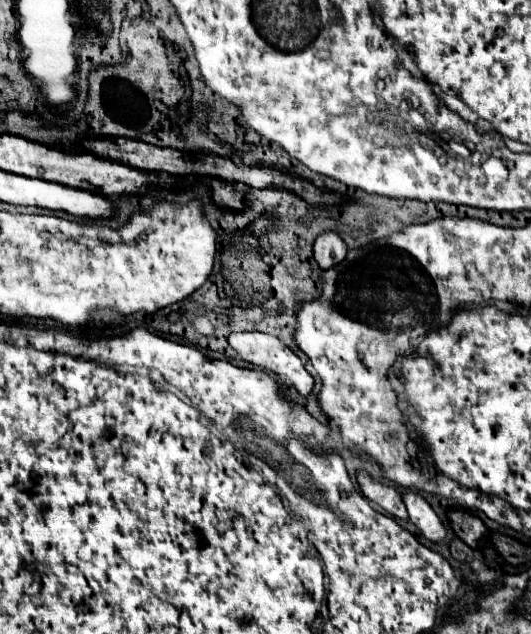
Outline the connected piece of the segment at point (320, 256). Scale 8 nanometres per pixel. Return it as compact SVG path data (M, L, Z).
M327 232L327 234L321 234L315 240L313 252L315 252L315 260L317 260L319 268L327 270L327 268L331 268L331 266L335 266L335 264L345 260L347 246L345 246L345 242L341 240L339 234Z

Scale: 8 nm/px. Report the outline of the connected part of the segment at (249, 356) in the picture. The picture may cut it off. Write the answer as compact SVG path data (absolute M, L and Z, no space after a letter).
M237 332L229 336L229 344L243 360L287 378L301 396L307 398L311 394L315 384L313 376L305 370L299 356L279 338L263 332Z

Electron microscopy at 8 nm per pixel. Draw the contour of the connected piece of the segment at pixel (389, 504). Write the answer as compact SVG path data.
M357 470L357 482L359 482L359 488L361 492L375 504L379 504L383 510L387 510L391 516L395 518L401 518L401 520L407 520L407 510L405 510L405 504L399 496L399 492L393 488L393 486L387 486L387 484L381 484L377 482L371 474L367 474L365 470Z

